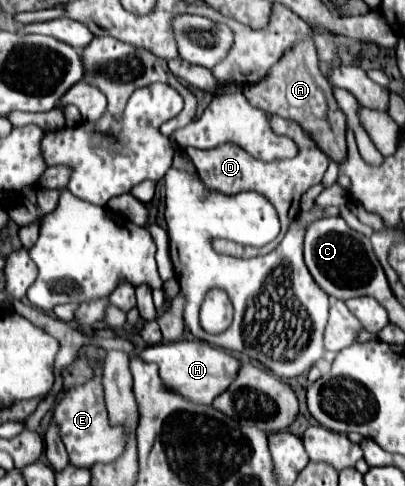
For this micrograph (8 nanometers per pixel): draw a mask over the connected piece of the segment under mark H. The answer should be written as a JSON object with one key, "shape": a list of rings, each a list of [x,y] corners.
{"shape":[[[170,341],[162,345],[150,345],[140,353],[146,361],[156,361],[160,367],[160,377],[172,385],[172,389],[184,393],[184,397],[192,397],[192,401],[200,401],[204,405],[212,405],[212,401],[224,393],[230,383],[236,379],[242,361],[204,341]]]}

